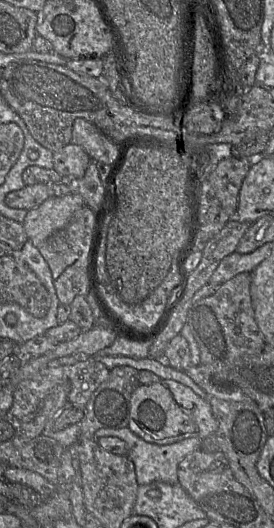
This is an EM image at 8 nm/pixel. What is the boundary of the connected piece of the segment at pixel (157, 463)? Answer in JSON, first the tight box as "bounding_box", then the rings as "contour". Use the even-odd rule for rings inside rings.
{"bounding_box":[94,428,203,486],"contour":[[[129,428],[100,429],[96,431],[94,435],[96,441],[104,437],[120,438],[128,444],[130,451],[127,457],[131,459],[135,465],[136,478],[140,486],[148,485],[153,482],[177,484],[179,464],[187,455],[201,449],[203,443],[202,439],[192,437],[168,445],[157,445],[145,441]]]}

